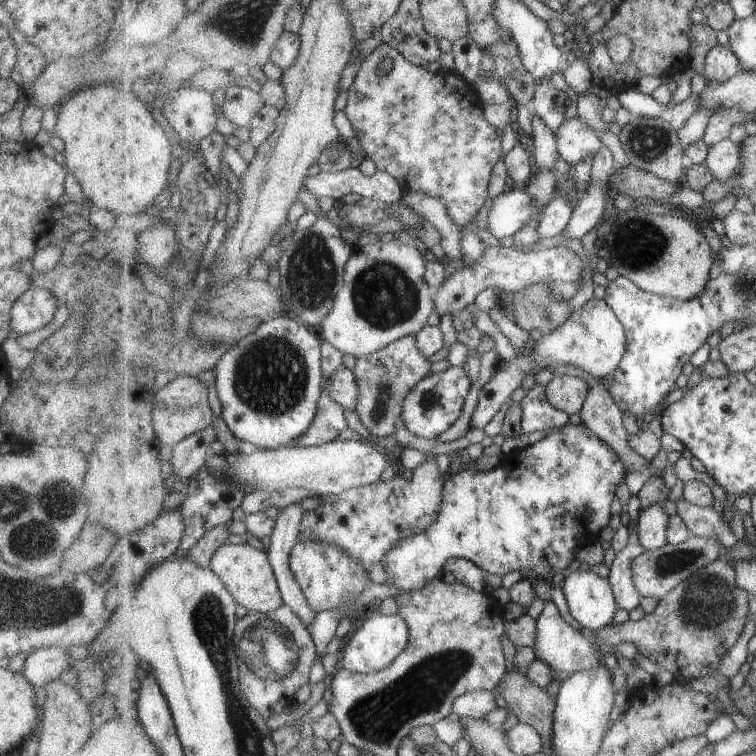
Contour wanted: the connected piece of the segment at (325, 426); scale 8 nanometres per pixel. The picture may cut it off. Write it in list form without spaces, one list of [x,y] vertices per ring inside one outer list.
[[[325,386],[322,387],[323,392],[319,398],[317,416],[313,420],[313,424],[309,426],[309,430],[293,442],[293,447],[314,447],[335,441],[339,432],[343,432],[347,428],[347,420],[343,414],[344,406],[335,402],[331,398],[331,394],[325,390]]]

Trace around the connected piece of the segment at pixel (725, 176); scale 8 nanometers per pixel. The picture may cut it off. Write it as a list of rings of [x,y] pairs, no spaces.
[[[729,139],[710,146],[706,165],[713,173],[714,180],[725,182],[737,174],[737,166],[741,162],[741,150],[740,143]]]

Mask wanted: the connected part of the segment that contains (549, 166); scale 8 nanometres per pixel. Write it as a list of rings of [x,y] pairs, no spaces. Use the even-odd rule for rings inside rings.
[[[536,113],[532,116],[533,122],[533,146],[531,153],[536,168],[545,168],[545,170],[554,170],[557,168],[559,162],[559,145],[557,144],[557,137],[549,126],[541,120],[541,116]]]

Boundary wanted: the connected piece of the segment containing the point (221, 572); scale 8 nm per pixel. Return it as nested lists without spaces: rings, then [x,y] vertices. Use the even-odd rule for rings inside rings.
[[[225,543],[213,554],[210,568],[221,577],[238,604],[249,611],[269,614],[285,603],[276,570],[269,560],[268,553],[263,549],[258,550],[247,543],[235,545]]]

